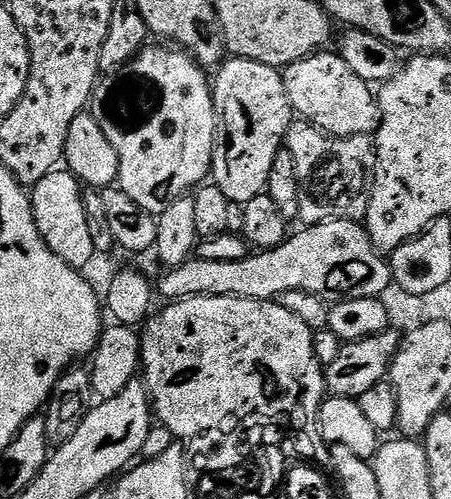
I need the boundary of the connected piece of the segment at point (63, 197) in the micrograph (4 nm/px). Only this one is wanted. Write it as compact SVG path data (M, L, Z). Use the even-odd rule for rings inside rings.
M67 170L46 174L42 182L30 188L32 213L38 234L42 234L46 246L50 246L50 250L54 250L62 262L77 270L87 269L87 264L98 256L94 250L94 237L90 234L90 222L86 218L84 194L85 189L80 181Z

